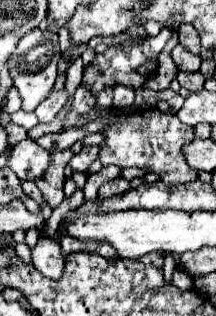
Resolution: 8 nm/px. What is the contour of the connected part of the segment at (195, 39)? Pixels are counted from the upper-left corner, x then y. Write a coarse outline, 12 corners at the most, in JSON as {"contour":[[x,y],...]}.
{"contour":[[190,23],[178,27],[178,43],[198,55],[200,35]]}

